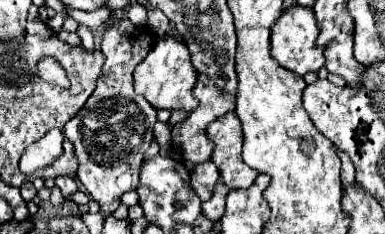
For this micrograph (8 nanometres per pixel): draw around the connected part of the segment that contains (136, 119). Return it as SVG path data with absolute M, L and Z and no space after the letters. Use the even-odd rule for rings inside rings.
M127 17L113 21L101 37L101 53L105 55L105 63L103 63L103 71L101 71L101 77L97 79L97 87L95 87L93 95L87 99L85 107L65 125L63 133L59 133L59 129L51 129L51 131L47 131L47 135L43 135L43 139L39 139L37 143L27 147L27 151L23 153L21 163L19 163L21 171L35 173L37 169L51 165L61 155L59 135L67 137L73 143L73 151L79 159L79 181L83 183L83 187L87 189L91 199L99 203L101 213L105 217L111 215L119 207L121 195L125 191L131 191L137 187L139 167L143 163L143 153L149 149L151 139L153 139L153 125L157 121L157 111L147 103L147 99L143 99L141 95L137 95L133 91L133 71L147 57L153 43L155 43L155 35L147 27L137 27Z

